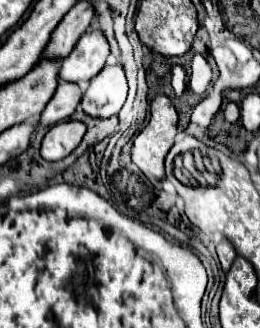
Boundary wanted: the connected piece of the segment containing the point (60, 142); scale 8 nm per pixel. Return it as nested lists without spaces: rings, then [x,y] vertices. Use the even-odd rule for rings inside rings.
[[[63,120],[63,122],[51,126],[43,138],[41,156],[49,162],[65,158],[79,146],[85,130],[87,130],[87,126],[79,120]]]

